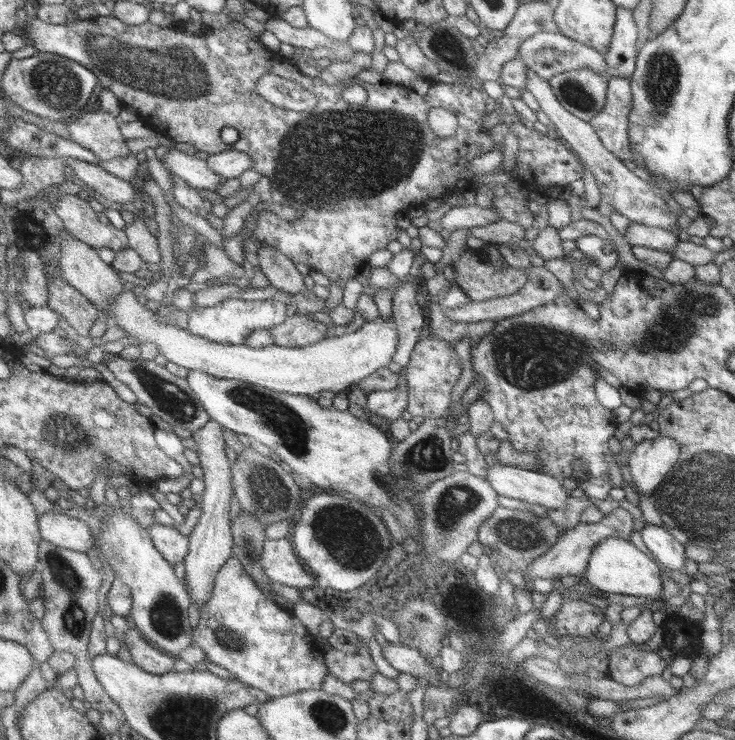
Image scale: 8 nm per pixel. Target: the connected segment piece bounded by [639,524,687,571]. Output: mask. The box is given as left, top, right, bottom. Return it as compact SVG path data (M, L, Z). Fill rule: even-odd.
M645 525L639 532L648 552L668 570L682 571L686 565L686 549L669 531L658 525Z

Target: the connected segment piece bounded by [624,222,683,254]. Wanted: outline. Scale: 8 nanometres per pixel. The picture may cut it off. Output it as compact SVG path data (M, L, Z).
M636 222L630 223L628 231L624 233L624 238L630 245L643 246L671 254L676 245L683 239L676 234L672 234L672 232L666 232L662 228L645 226L645 224Z

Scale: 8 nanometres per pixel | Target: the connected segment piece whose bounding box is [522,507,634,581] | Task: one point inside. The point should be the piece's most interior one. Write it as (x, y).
(568, 556)

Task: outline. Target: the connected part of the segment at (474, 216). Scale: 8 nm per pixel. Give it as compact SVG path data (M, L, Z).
M460 205L452 207L441 218L442 226L448 233L462 228L470 229L476 226L488 226L499 220L499 214L494 207L480 207L479 205Z

